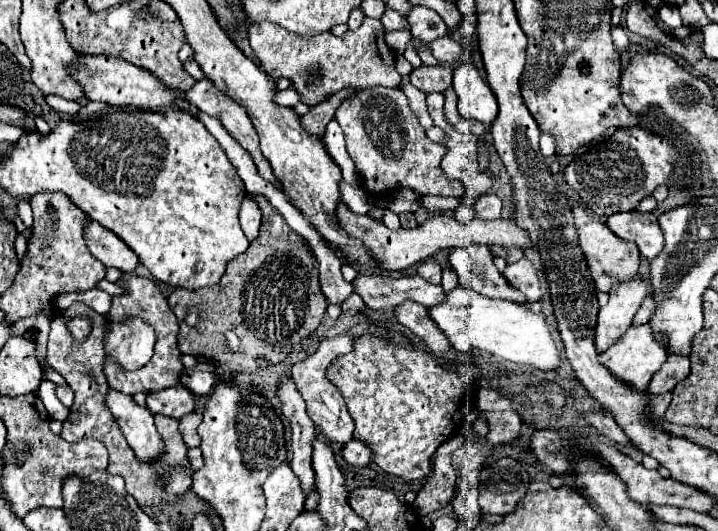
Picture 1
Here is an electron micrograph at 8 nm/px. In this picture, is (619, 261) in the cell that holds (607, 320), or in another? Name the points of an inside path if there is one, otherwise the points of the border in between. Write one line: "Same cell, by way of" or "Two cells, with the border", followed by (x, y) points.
Two cells, with the border (609, 293), (610, 289), (613, 288), (614, 285), (633, 279), (635, 276), (637, 276), (639, 272)

